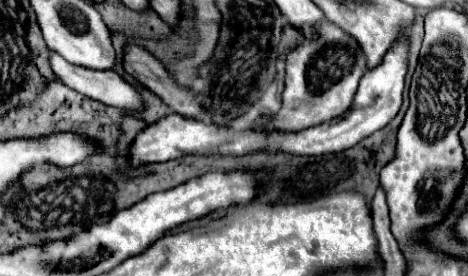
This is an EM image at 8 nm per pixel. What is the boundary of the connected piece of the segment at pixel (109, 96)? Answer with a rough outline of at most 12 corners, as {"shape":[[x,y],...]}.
{"shape":[[66,62],[50,68],[68,88],[114,108],[136,110],[140,94],[114,70]]}

